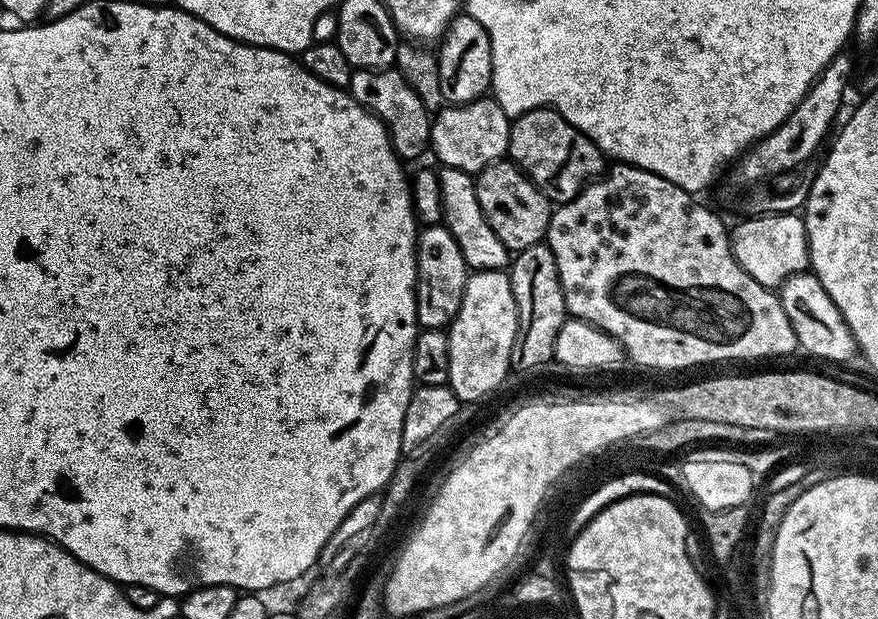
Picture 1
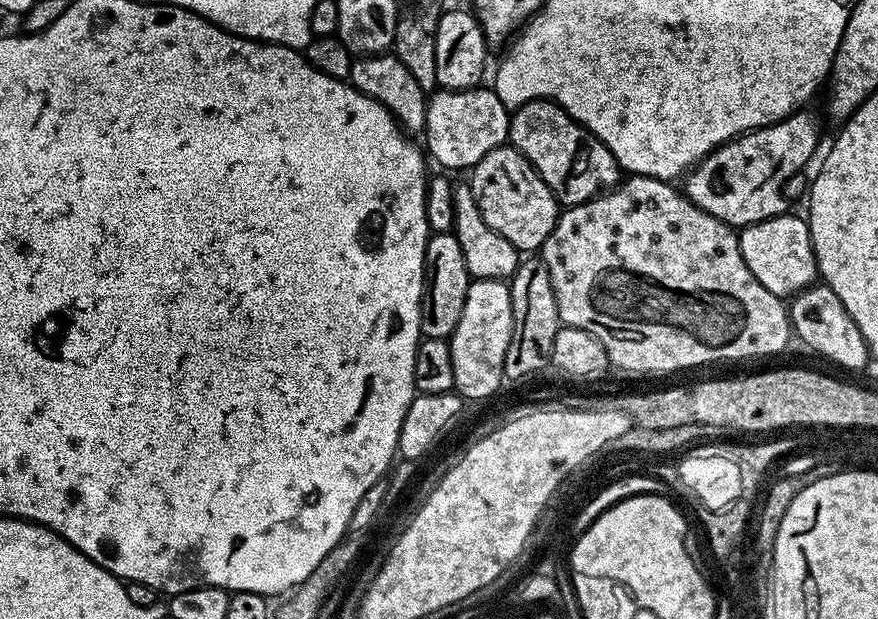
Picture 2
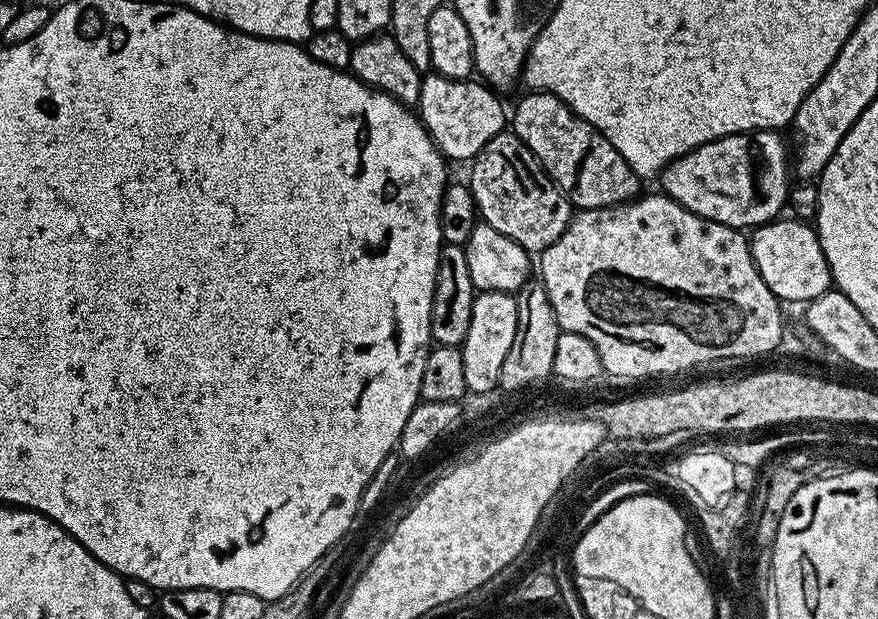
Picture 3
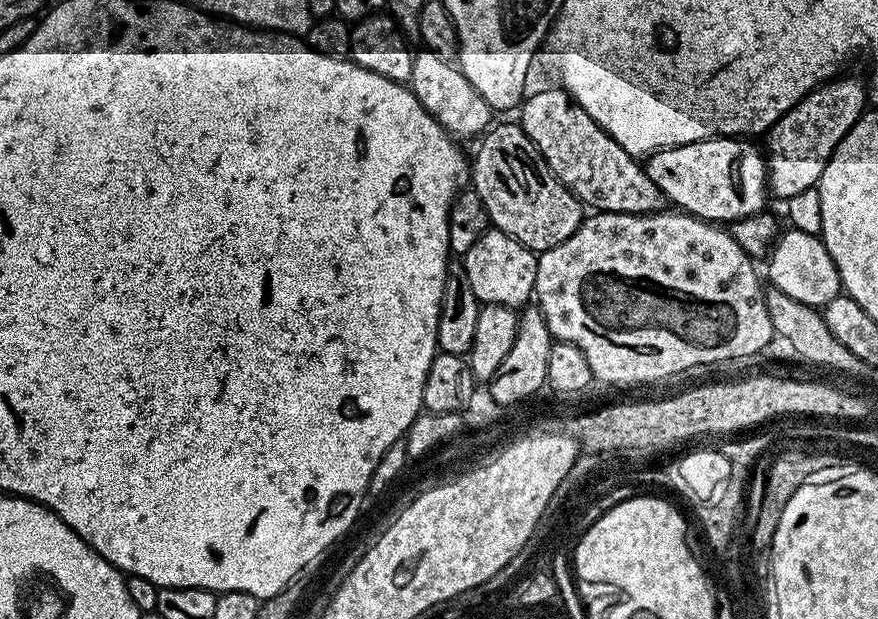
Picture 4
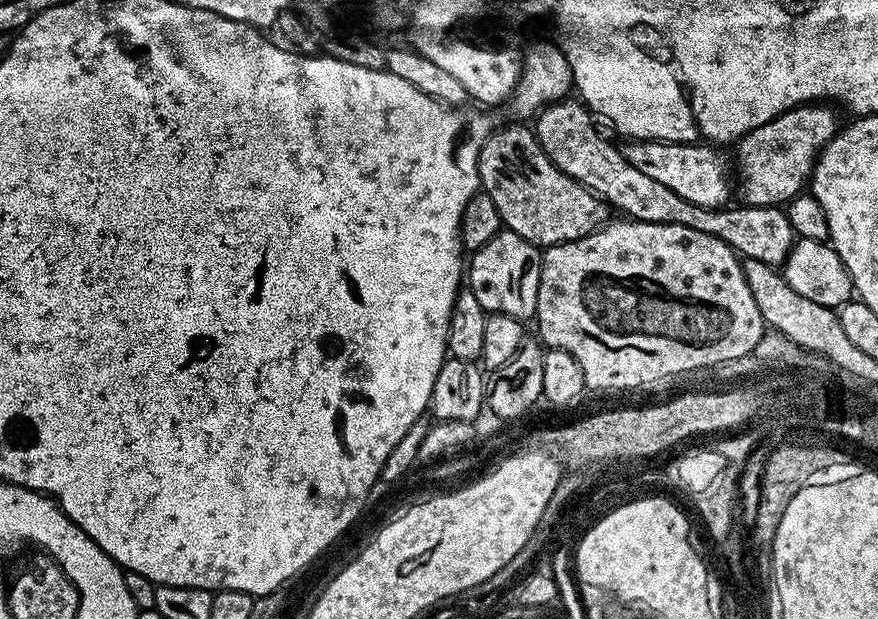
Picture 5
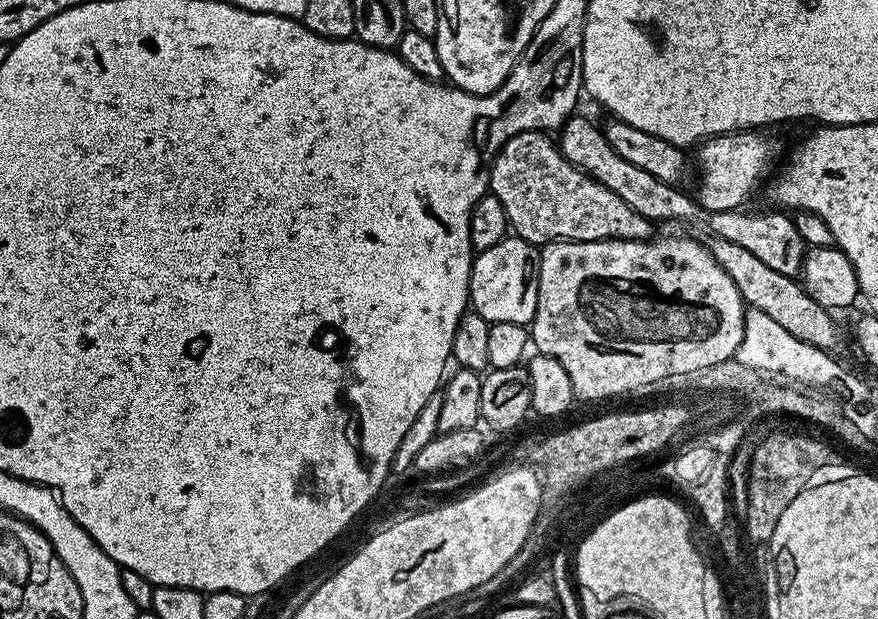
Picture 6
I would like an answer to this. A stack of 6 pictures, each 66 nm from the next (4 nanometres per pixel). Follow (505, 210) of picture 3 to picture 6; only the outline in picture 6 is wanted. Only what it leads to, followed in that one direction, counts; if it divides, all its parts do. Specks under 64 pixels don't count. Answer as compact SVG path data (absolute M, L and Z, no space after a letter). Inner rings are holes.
M543 131L523 132L510 138L501 146L492 160L488 174L491 195L502 202L511 231L526 242L537 246L552 243L553 240L647 240L653 235L653 221L642 218L634 206L622 202L614 190L606 190L594 178L580 168L575 168L561 153L553 137Z

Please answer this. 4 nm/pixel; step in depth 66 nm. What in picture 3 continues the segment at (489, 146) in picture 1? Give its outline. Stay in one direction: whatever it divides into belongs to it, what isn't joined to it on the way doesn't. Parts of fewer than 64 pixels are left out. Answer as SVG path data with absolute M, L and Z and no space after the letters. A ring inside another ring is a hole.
M429 71L420 82L420 97L415 107L424 129L443 154L445 161L471 162L498 133L506 128L506 108L489 85L479 79L455 80Z

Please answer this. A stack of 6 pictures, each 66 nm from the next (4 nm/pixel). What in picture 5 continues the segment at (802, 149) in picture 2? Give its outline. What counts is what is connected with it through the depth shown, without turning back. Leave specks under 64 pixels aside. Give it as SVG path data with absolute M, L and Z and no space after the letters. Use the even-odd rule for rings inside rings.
M632 140L625 144L628 145L623 145L622 151L630 166L662 182L662 186L674 190L678 198L686 198L686 202L703 208L722 208L729 203L728 195L734 192L734 176L728 173L729 157L727 160L719 147L708 142L679 140Z

